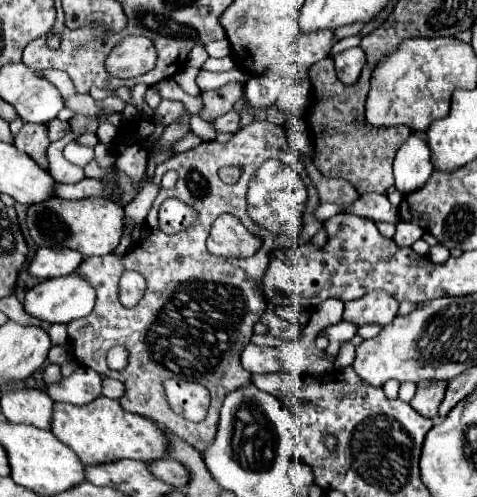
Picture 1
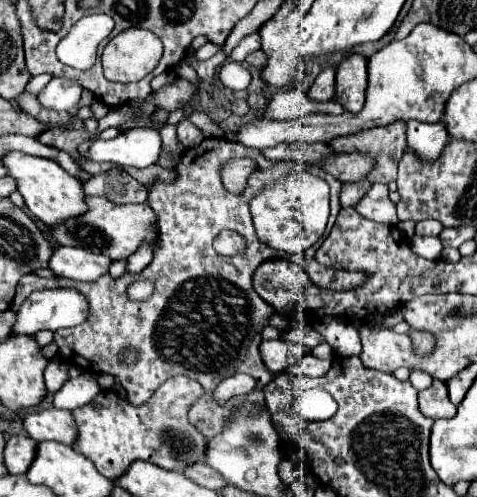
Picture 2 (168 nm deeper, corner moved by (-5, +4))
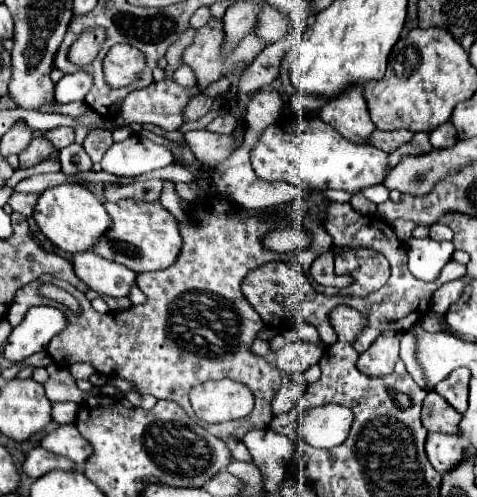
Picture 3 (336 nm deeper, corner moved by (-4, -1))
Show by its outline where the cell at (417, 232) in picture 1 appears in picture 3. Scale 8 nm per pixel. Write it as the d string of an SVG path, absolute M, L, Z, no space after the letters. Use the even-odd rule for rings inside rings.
M436 223L436 225L430 227L430 237L432 237L434 241L452 241L452 235L454 235L452 229L446 227L446 225Z

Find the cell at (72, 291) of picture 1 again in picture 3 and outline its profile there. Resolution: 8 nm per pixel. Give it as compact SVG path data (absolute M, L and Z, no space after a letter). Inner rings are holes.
M32 307L24 321L12 329L6 345L4 359L20 363L26 357L48 347L50 339L66 327L66 317L56 307Z

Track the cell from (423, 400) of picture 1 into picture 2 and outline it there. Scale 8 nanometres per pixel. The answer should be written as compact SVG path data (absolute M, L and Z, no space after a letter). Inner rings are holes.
M433 380L433 384L419 392L419 410L437 420L437 418L453 418L457 412L457 406L451 404L447 396L447 386L441 380Z

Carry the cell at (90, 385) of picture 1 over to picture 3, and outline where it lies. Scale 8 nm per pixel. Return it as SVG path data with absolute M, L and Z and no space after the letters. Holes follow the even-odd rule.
M54 403L52 405L52 419L58 425L64 425L64 423L74 421L76 413L78 413L78 405L76 403Z

